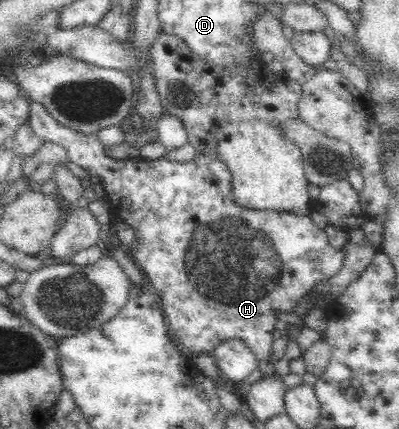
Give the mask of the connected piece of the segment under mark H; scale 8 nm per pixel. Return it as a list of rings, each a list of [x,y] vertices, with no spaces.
[[[30,99],[30,119],[28,121],[29,126],[40,139],[58,143],[67,151],[67,156],[72,164],[82,166],[87,172],[93,172],[98,177],[98,182],[102,185],[105,198],[108,200],[110,214],[116,217],[118,221],[132,226],[136,239],[129,246],[128,253],[137,263],[136,265],[144,270],[150,289],[158,297],[163,317],[168,319],[167,328],[174,333],[174,336],[178,337],[190,352],[210,354],[216,349],[216,345],[220,345],[223,341],[239,339],[256,356],[258,370],[262,373],[261,377],[276,375],[274,364],[270,362],[270,355],[273,355],[272,341],[274,341],[274,335],[272,335],[272,331],[275,330],[275,324],[279,321],[277,315],[279,313],[292,312],[296,308],[296,303],[302,301],[305,295],[314,289],[314,285],[318,281],[332,277],[332,274],[340,271],[340,267],[344,265],[345,253],[342,250],[335,251],[332,249],[324,230],[316,227],[307,215],[300,216],[291,212],[255,211],[236,205],[232,196],[232,174],[230,174],[229,169],[224,163],[217,160],[217,156],[214,156],[214,154],[204,155],[203,153],[196,153],[190,162],[175,162],[171,157],[147,160],[140,155],[133,158],[114,159],[106,155],[104,145],[95,135],[67,128],[60,124],[54,116],[50,116],[46,112],[46,106],[42,106],[42,104],[32,99]]]

